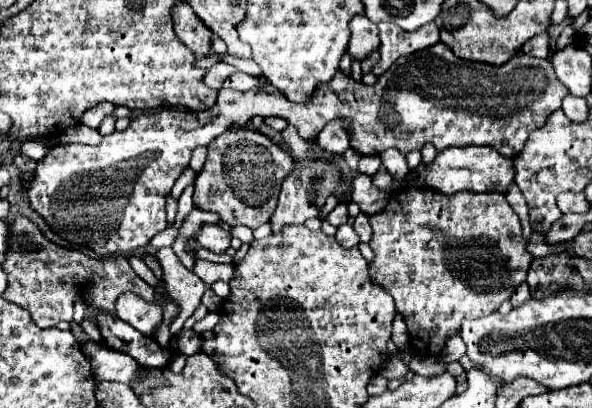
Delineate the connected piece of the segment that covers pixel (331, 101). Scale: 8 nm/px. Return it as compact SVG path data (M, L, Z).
M440 41L440 43L428 47L428 49L420 51L420 53L414 53L414 55L408 55L408 57L398 59L384 75L380 75L380 77L376 79L374 85L366 85L366 83L362 83L362 81L354 81L350 75L346 75L346 73L342 73L342 71L338 69L338 71L336 71L336 89L334 89L334 91L330 89L330 81L328 81L328 83L322 83L322 85L318 85L318 89L314 89L310 101L306 101L304 105L294 105L294 103L290 103L290 101L288 101L280 91L276 91L272 85L266 85L266 87L262 87L262 89L252 89L252 91L220 89L220 91L218 91L216 105L214 105L212 109L196 111L196 113L194 113L194 111L176 111L176 109L152 111L152 113L144 113L144 115L140 115L140 117L134 117L134 119L130 121L130 125L128 125L124 131L114 131L114 133L110 133L110 135L104 135L100 145L56 145L42 161L38 161L36 177L34 177L32 183L30 183L28 197L30 197L30 207L32 207L34 211L38 211L62 239L66 239L66 241L70 241L70 243L76 243L76 245L86 245L86 247L94 249L100 257L114 255L114 253L124 255L124 253L136 251L138 247L148 245L150 239L152 239L158 231L162 231L162 229L168 225L168 221L166 221L166 195L170 193L170 189L172 189L174 181L180 177L180 173L188 167L188 161L190 161L192 151L194 151L198 145L208 145L214 137L222 135L222 133L224 133L226 129L230 129L230 127L238 127L238 129L246 127L248 121L250 121L252 117L256 117L256 115L260 115L260 117L278 115L278 117L286 119L290 125L294 125L294 127L298 129L300 137L304 137L304 139L314 139L330 119L344 117L344 119L348 119L350 125L352 125L352 145L354 145L354 151L358 151L358 153L362 153L362 155L378 155L378 153L382 153L382 151L386 151L386 149L390 149L390 147L398 149L402 155L408 155L410 151L422 149L426 143L432 143L438 151L444 151L446 147L490 145L490 147L496 147L496 151L500 151L500 153L506 155L506 157L516 157L518 151L522 151L522 147L524 147L524 143L526 143L526 139L528 139L528 133L530 133L532 129L536 129L536 127L542 127L542 125L546 123L546 117L548 117L552 111L560 109L562 99L564 99L566 95L568 95L568 91L566 91L566 87L562 87L562 83L558 83L558 77L554 75L554 69L552 69L552 65L550 65L548 59L536 59L536 57L518 53L518 55L512 57L508 63L496 67L496 65L488 65L488 63L464 61L464 59L456 57L456 55L450 51L450 47L446 47L446 43Z

